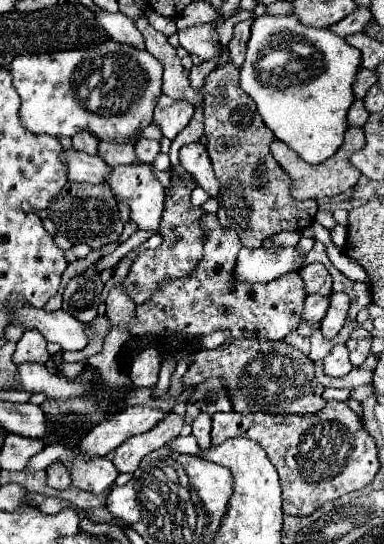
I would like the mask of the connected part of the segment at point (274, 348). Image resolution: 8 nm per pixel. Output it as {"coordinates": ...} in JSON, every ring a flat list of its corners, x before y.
{"coordinates":[[236,339,218,349,202,349,192,355,192,365,184,375,184,383,194,387,204,379,218,375,230,389,234,411,240,413,316,413,326,401,322,399,324,387,314,377,314,363,290,347,286,341,248,341]]}

